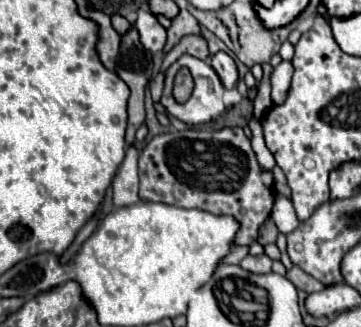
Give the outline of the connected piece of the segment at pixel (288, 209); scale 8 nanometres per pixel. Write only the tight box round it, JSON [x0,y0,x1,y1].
[272,194,300,234]

